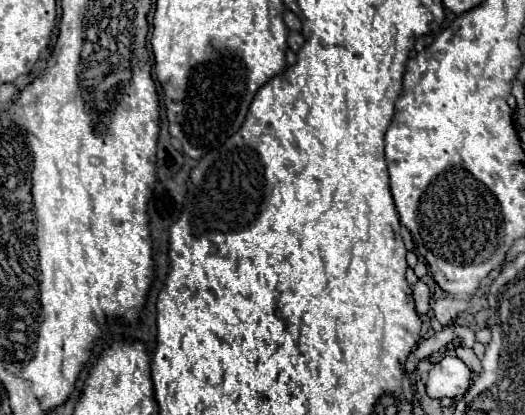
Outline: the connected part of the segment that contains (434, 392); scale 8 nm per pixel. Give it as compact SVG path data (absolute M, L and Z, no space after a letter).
M446 355L430 369L426 379L426 395L430 399L462 397L470 387L470 375L470 369L458 357Z

